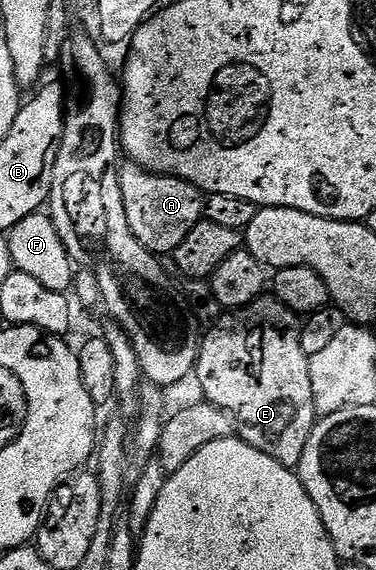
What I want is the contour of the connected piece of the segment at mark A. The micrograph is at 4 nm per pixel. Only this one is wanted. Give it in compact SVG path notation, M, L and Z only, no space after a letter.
M125 162L120 165L119 175L123 190L123 206L127 210L127 222L148 252L165 258L174 252L191 234L191 230L203 218L203 192L196 184L177 176L166 176L138 164Z

